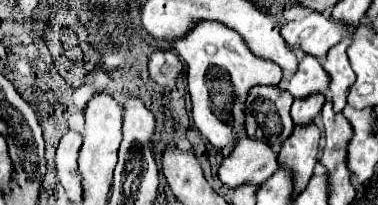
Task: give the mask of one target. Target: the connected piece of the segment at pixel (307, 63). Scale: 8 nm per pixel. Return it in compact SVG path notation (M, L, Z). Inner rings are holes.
M302 58L298 64L296 74L288 82L278 84L280 90L290 92L294 98L308 98L312 94L326 94L328 92L328 74L324 74L324 68L316 58Z

